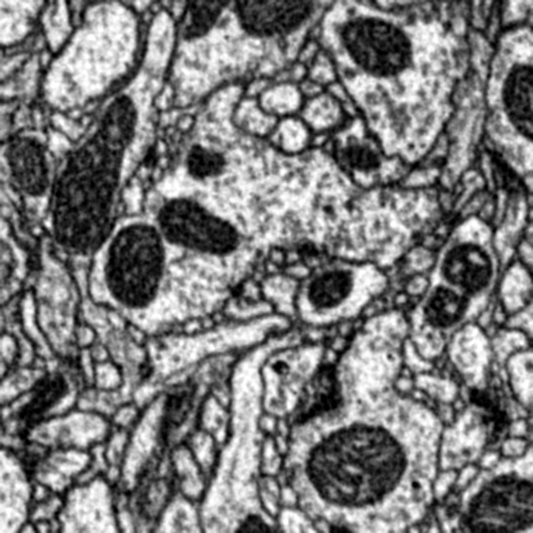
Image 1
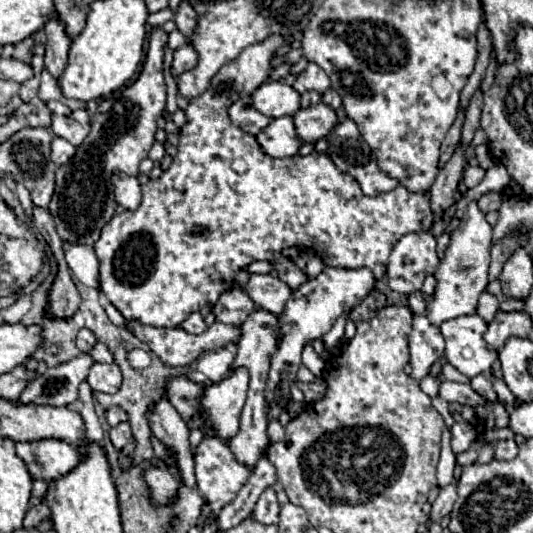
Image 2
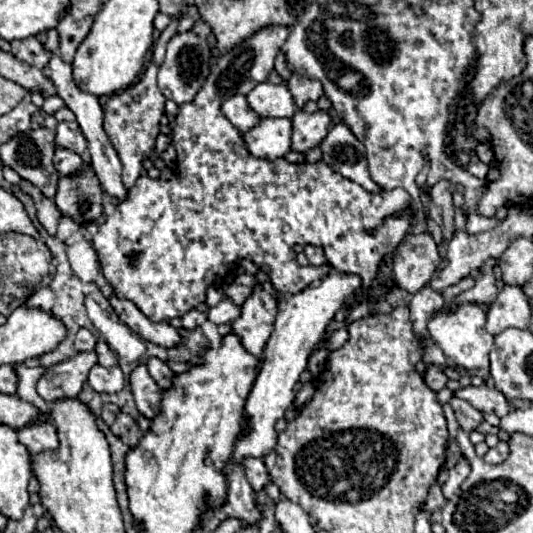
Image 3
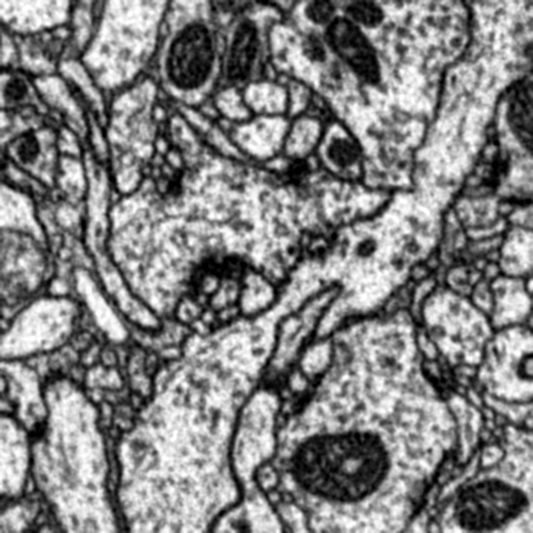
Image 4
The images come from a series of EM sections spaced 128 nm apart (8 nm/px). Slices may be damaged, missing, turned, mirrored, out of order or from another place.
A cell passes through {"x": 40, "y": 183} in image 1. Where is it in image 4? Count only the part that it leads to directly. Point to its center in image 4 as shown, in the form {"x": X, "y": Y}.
{"x": 35, "y": 153}

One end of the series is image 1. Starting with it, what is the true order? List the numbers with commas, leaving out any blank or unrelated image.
1, 2, 3, 4

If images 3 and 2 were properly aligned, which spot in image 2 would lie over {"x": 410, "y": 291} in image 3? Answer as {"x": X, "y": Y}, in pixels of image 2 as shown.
{"x": 410, "y": 291}

